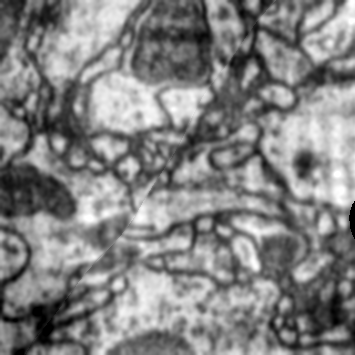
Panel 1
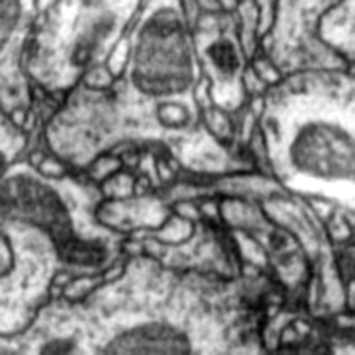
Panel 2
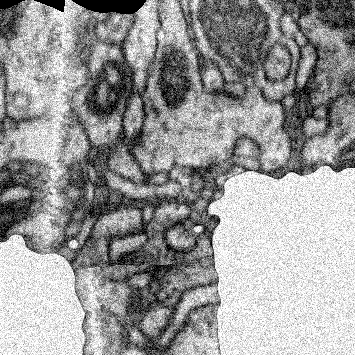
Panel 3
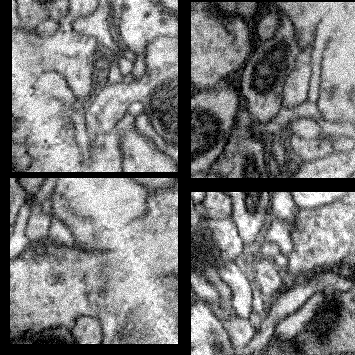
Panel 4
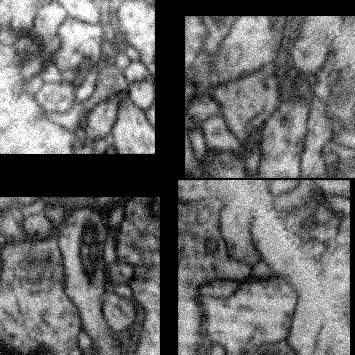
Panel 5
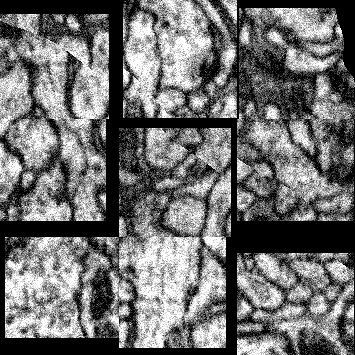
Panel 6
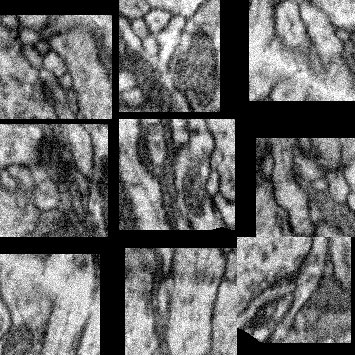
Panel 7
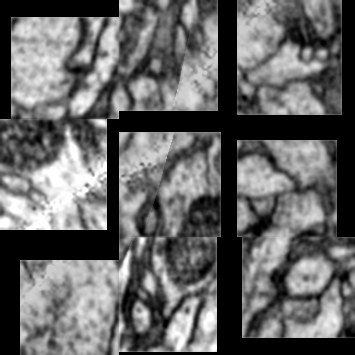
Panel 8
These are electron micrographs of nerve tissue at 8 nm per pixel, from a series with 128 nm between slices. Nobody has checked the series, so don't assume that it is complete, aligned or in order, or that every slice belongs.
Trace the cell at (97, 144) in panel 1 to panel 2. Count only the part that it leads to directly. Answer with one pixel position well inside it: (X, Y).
(104, 166)

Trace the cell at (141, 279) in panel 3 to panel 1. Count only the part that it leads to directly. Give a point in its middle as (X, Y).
(245, 255)

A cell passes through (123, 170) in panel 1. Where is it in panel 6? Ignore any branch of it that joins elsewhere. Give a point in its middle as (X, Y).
(218, 284)

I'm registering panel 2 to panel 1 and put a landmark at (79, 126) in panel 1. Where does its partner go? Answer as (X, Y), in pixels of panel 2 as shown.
(72, 137)

